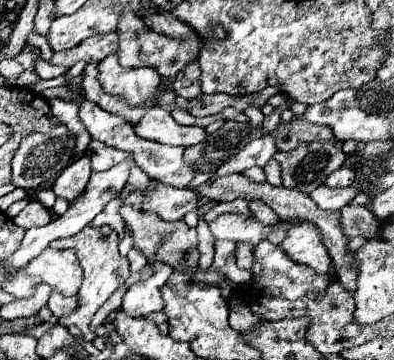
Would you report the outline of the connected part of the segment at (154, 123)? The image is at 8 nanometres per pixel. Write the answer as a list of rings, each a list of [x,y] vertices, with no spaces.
[[[157,104],[145,106],[145,116],[139,122],[135,122],[133,130],[141,138],[157,140],[171,146],[193,146],[197,142],[203,142],[205,138],[203,128],[177,124],[171,118],[171,114]]]

